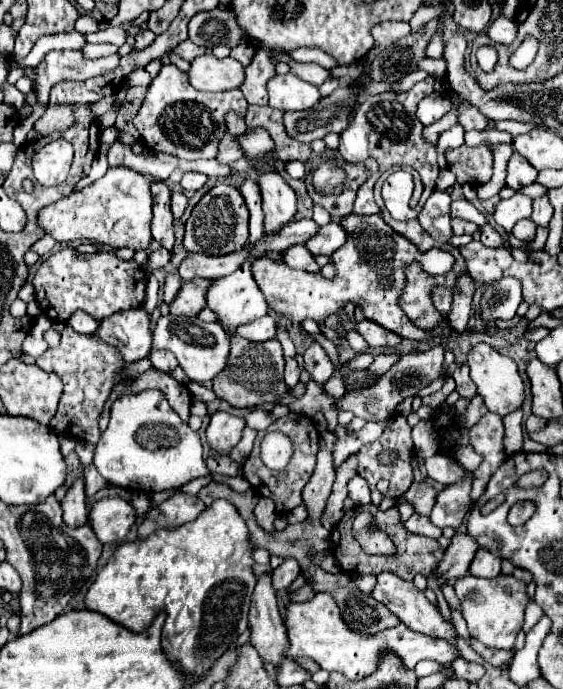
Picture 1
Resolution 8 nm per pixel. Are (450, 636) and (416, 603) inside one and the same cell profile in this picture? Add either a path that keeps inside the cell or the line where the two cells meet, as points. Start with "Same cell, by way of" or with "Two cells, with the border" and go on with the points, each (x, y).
Same cell, by way of (433, 621)

